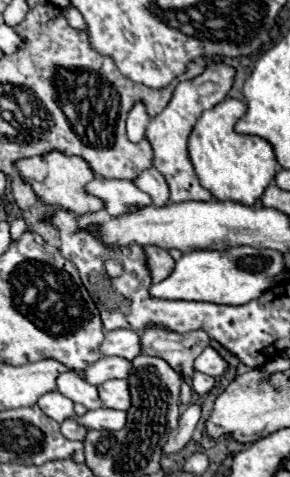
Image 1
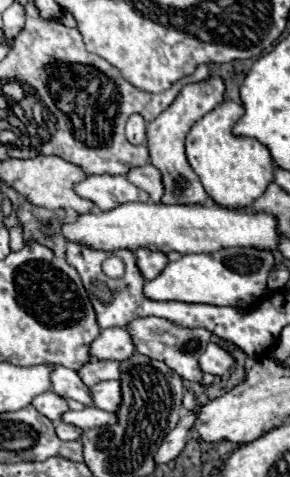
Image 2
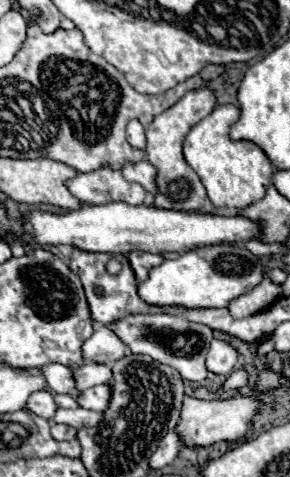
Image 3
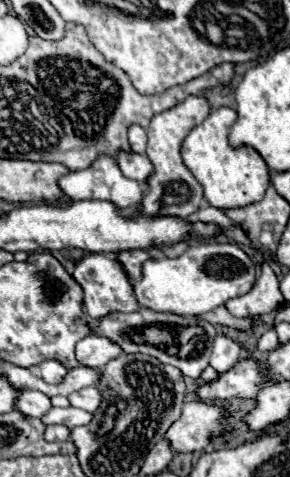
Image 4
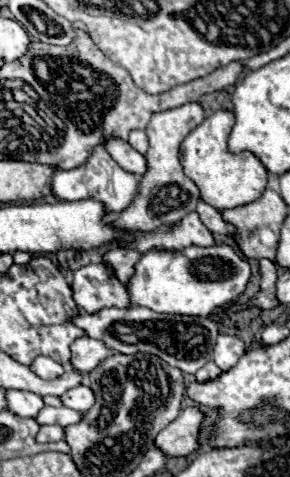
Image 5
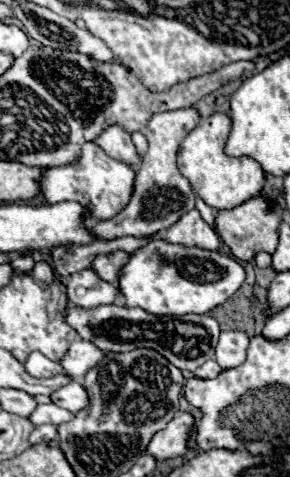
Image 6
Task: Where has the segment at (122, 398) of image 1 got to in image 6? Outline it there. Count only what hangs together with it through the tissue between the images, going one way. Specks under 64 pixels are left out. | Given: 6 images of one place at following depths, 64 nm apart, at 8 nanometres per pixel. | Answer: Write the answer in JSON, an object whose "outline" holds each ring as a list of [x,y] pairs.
{"outline":[[[70,380],[66,386],[54,390],[50,394],[50,398],[52,398],[54,404],[58,404],[60,408],[70,410],[72,414],[78,412],[80,408],[84,408],[88,404],[88,396],[86,396],[84,388],[76,380]]]}

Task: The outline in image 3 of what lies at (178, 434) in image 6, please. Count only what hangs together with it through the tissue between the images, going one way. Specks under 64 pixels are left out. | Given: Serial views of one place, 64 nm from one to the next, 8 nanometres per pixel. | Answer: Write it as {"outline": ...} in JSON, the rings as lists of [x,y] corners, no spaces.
{"outline":[[[186,396],[182,406],[182,416],[176,426],[176,434],[188,448],[192,446],[210,446],[222,440],[240,440],[248,430],[252,414],[258,412],[258,404],[252,398],[230,398],[230,400],[196,400]]]}

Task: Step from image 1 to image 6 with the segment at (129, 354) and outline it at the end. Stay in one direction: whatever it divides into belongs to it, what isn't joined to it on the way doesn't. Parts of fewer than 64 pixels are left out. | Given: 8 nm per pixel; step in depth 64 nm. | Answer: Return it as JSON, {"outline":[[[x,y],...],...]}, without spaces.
{"outline":[[[76,338],[68,352],[60,358],[60,366],[64,370],[66,376],[80,380],[92,366],[96,366],[100,360],[104,358],[104,352],[100,348],[96,348],[94,344],[88,344],[80,338]]]}

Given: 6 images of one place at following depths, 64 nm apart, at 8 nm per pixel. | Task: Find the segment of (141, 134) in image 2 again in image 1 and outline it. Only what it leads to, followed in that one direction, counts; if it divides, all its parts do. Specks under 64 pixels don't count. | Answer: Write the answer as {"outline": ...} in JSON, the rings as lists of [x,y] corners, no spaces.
{"outline":[[[134,104],[134,108],[128,114],[128,122],[126,122],[126,130],[128,130],[128,138],[130,142],[140,142],[146,136],[146,126],[148,126],[150,118],[144,110],[142,104]]]}

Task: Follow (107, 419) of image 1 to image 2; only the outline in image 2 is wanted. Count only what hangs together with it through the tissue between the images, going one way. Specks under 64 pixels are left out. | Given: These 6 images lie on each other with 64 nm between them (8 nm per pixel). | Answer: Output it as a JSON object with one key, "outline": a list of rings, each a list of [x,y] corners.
{"outline":[[[84,408],[80,412],[74,412],[74,410],[68,410],[60,416],[62,422],[66,424],[72,424],[76,428],[82,428],[82,430],[90,430],[90,428],[98,428],[98,426],[104,426],[104,424],[114,424],[116,422],[116,416],[114,412],[104,412],[104,410],[98,410],[98,408]]]}

